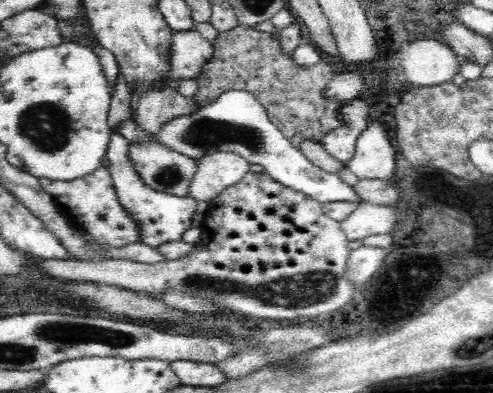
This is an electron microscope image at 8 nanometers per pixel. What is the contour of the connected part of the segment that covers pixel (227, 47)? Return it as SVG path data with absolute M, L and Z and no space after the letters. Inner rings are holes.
M238 25L219 32L213 43L212 59L195 78L198 91L190 98L202 107L210 105L224 91L249 91L267 109L270 121L292 142L292 146L298 148L305 139L320 143L322 137L343 124L337 113L344 103L340 103L335 94L335 83L340 74L364 68L350 66L344 61L338 64L333 57L323 53L315 67L304 68L294 64L290 50L282 49L280 37L255 28ZM324 91L333 97L325 97Z

